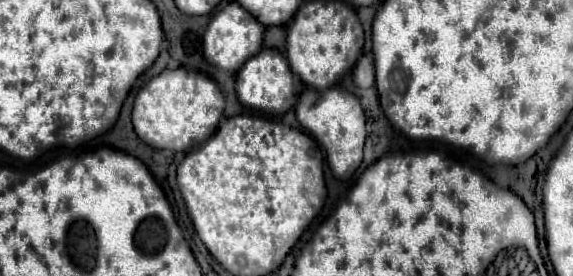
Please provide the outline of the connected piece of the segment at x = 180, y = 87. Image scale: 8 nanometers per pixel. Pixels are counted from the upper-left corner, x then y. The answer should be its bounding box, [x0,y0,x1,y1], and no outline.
[132,69,224,151]

